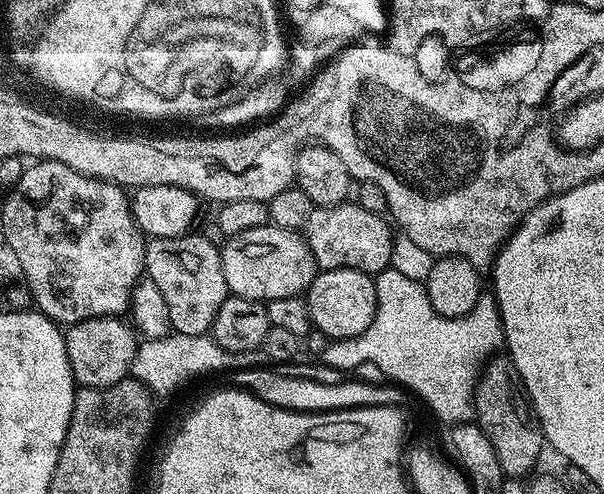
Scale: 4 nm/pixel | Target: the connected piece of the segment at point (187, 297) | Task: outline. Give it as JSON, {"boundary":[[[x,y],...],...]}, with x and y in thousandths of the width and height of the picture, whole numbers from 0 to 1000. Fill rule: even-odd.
{"boundary":[[[308,472],[281,484],[248,482],[240,494],[240,549],[276,607],[286,670],[296,678],[346,678],[353,652],[382,591],[369,557],[363,500],[338,474]]]}

